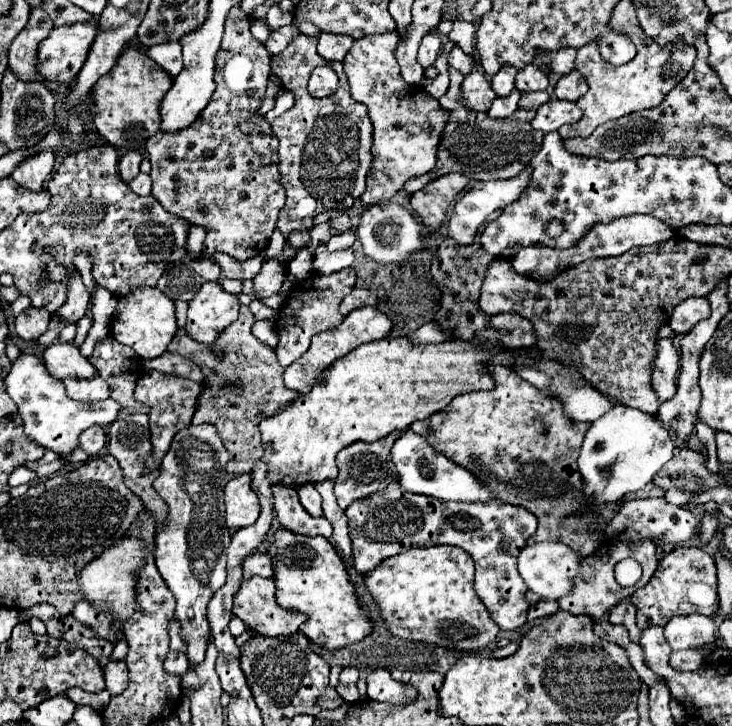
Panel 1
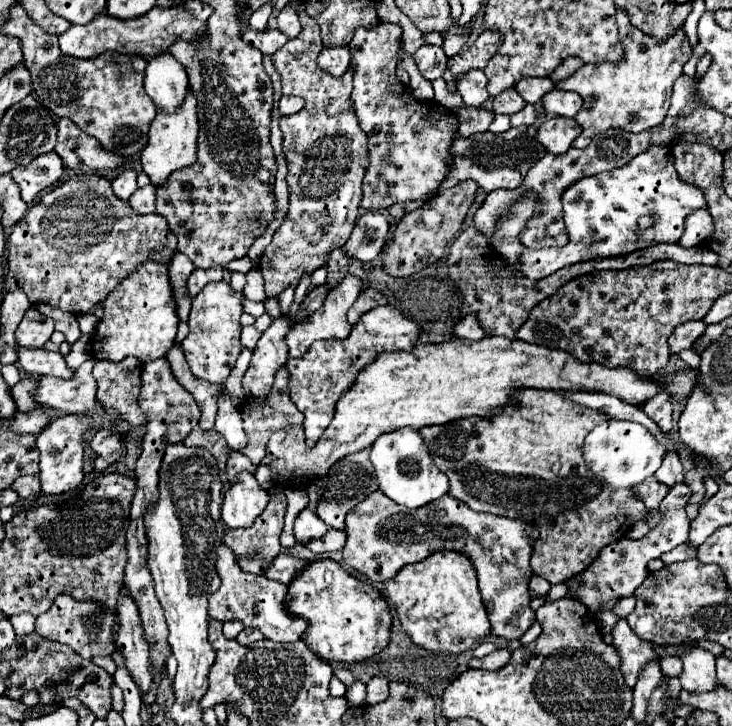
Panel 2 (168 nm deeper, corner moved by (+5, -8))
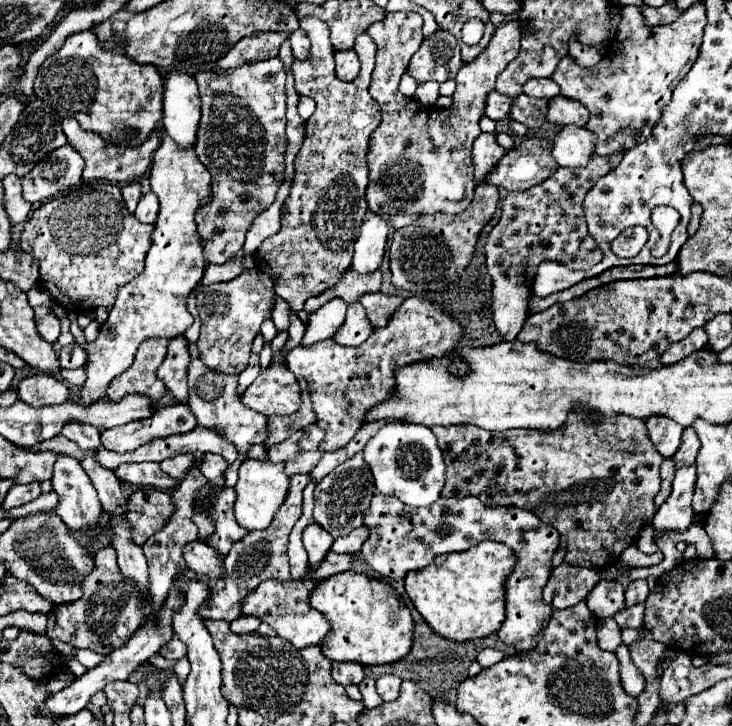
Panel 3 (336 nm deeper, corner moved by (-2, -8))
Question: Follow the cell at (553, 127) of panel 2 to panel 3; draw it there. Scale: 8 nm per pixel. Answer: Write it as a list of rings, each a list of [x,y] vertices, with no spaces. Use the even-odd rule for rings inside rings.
[[[565,126],[553,142],[553,158],[559,166],[587,166],[595,150],[595,134],[587,128]]]

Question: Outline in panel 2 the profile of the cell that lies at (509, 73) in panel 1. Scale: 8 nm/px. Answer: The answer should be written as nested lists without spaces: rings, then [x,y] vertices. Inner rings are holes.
[[[506,88],[506,92],[494,96],[494,112],[496,114],[514,114],[514,112],[522,110],[524,106],[526,106],[526,102],[514,88]]]

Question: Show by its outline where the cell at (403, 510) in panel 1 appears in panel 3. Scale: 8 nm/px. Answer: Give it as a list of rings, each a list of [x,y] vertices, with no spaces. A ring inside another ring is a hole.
[[[375,494],[365,512],[365,526],[371,528],[369,540],[361,548],[361,556],[381,576],[401,580],[409,570],[421,570],[441,554],[465,552],[483,540],[503,542],[513,548],[517,566],[507,578],[507,618],[497,632],[501,642],[513,646],[515,652],[529,652],[537,646],[553,608],[543,602],[543,588],[549,580],[551,560],[559,548],[559,534],[553,526],[543,524],[533,512],[501,506],[485,506],[479,498],[439,498],[429,508],[405,506],[399,498]]]

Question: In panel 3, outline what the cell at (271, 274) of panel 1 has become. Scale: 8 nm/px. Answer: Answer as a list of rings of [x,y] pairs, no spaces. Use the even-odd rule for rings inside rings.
[[[301,18],[301,30],[311,40],[311,58],[305,62],[295,60],[291,70],[295,74],[295,90],[297,94],[311,96],[317,102],[315,114],[305,122],[305,142],[295,158],[295,180],[291,186],[291,192],[287,200],[283,202],[281,214],[283,214],[283,226],[277,234],[269,236],[253,254],[257,270],[269,274],[275,278],[275,292],[281,296],[293,312],[303,310],[303,304],[307,298],[317,296],[325,292],[327,288],[333,288],[341,274],[351,268],[351,256],[353,256],[353,242],[357,238],[357,230],[367,214],[367,200],[365,200],[365,188],[367,188],[367,140],[371,132],[381,122],[381,108],[377,102],[373,102],[369,94],[369,82],[371,72],[375,66],[375,52],[377,46],[373,38],[369,38],[367,32],[363,32],[355,39],[354,50],[361,64],[359,76],[353,82],[343,82],[335,74],[334,53],[335,50],[329,42],[329,28],[325,28],[325,22],[317,18]]]

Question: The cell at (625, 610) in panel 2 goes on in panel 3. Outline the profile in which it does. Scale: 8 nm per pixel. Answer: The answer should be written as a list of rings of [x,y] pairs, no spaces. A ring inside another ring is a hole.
[[[633,580],[633,582],[629,582],[629,586],[625,590],[625,602],[627,602],[627,606],[641,604],[641,602],[645,602],[647,596],[649,596],[649,588],[647,588],[645,580]]]

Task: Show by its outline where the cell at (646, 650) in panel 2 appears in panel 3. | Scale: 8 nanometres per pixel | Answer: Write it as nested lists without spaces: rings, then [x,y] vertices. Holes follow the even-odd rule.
[[[621,644],[615,650],[615,656],[619,658],[619,676],[621,676],[621,686],[629,696],[639,696],[645,690],[645,678],[643,674],[635,668],[629,648],[625,644]]]

